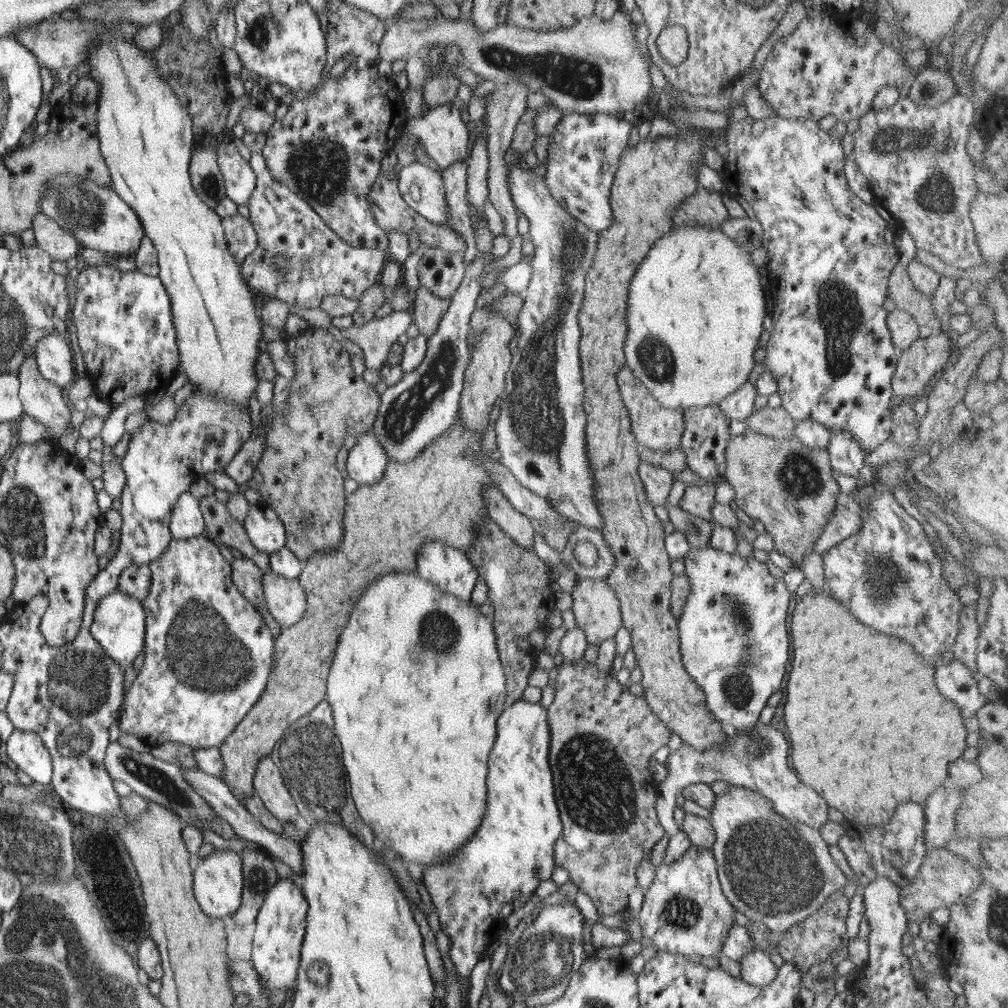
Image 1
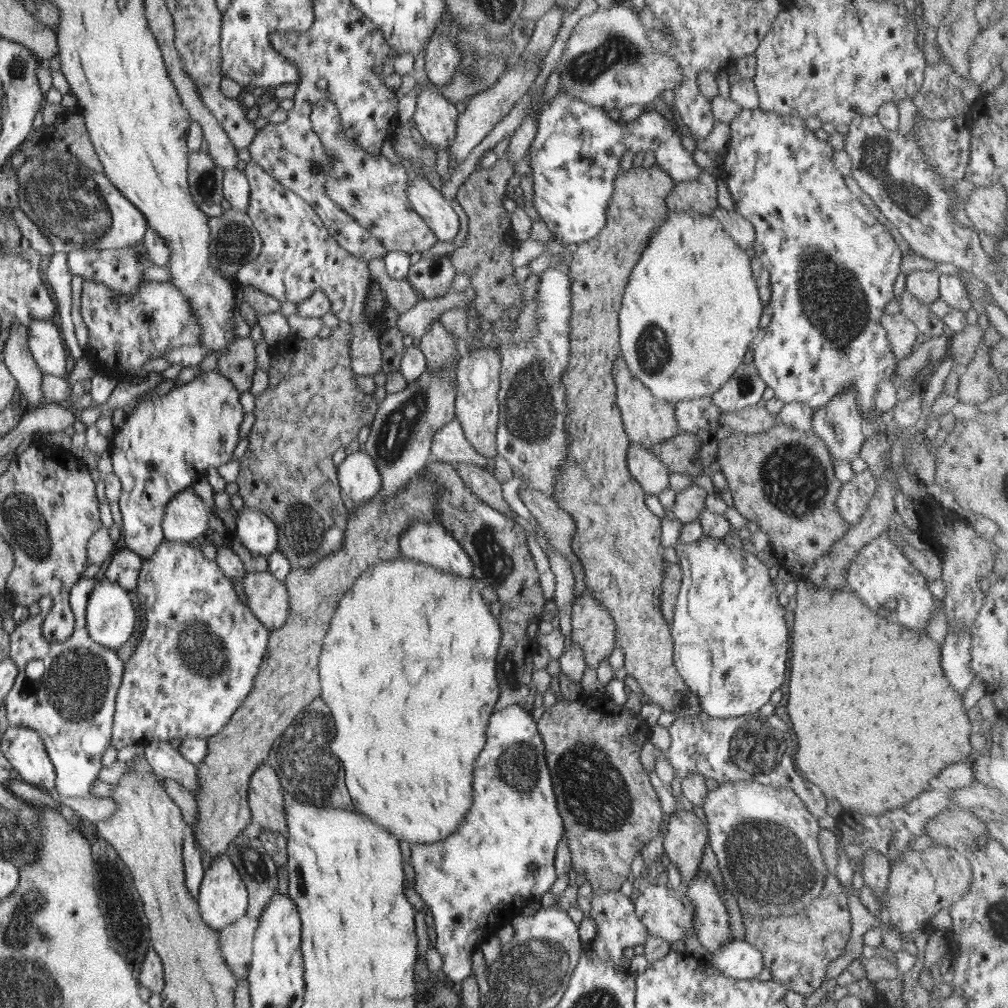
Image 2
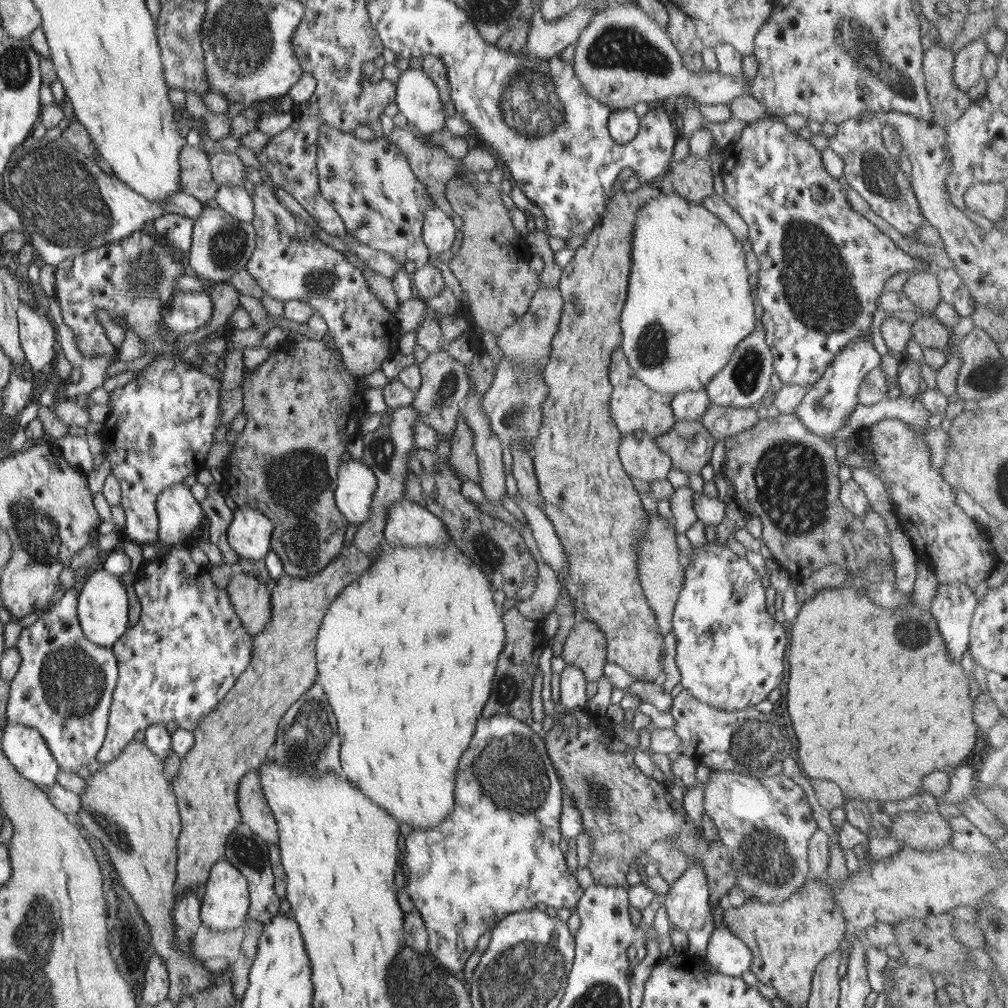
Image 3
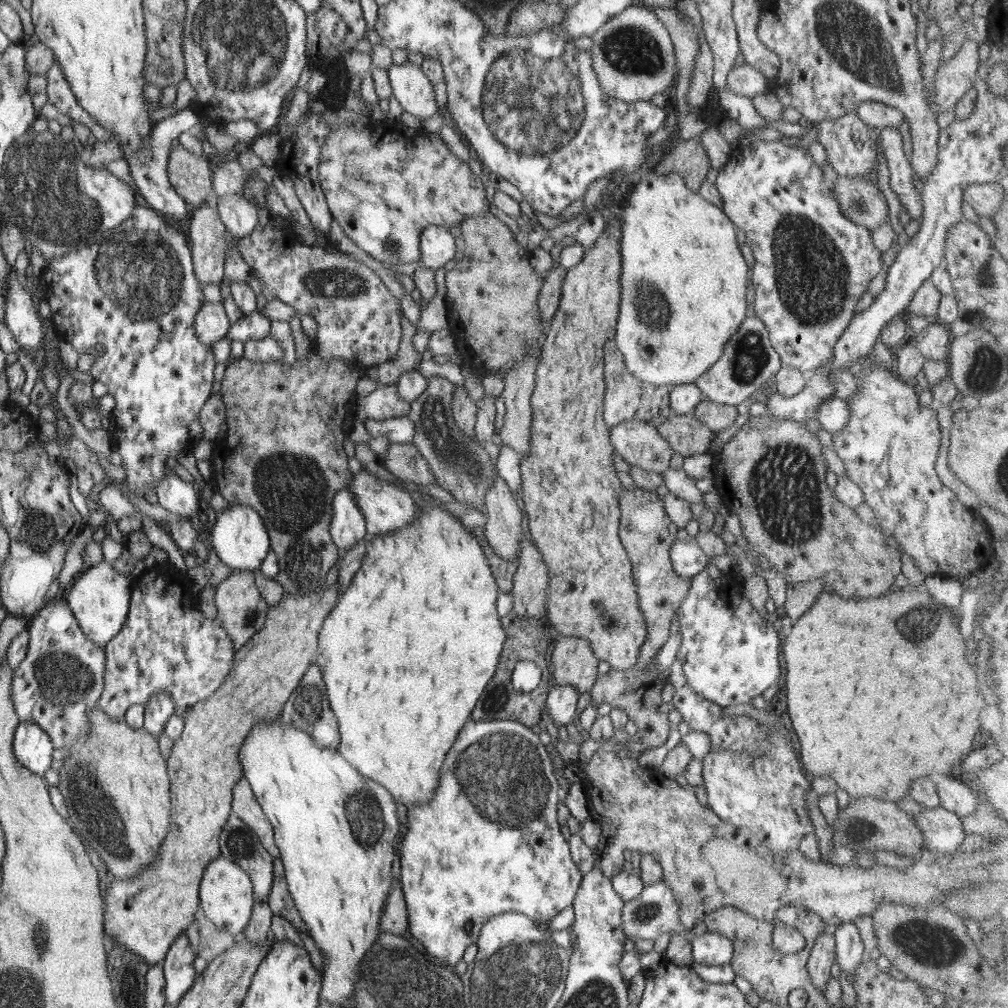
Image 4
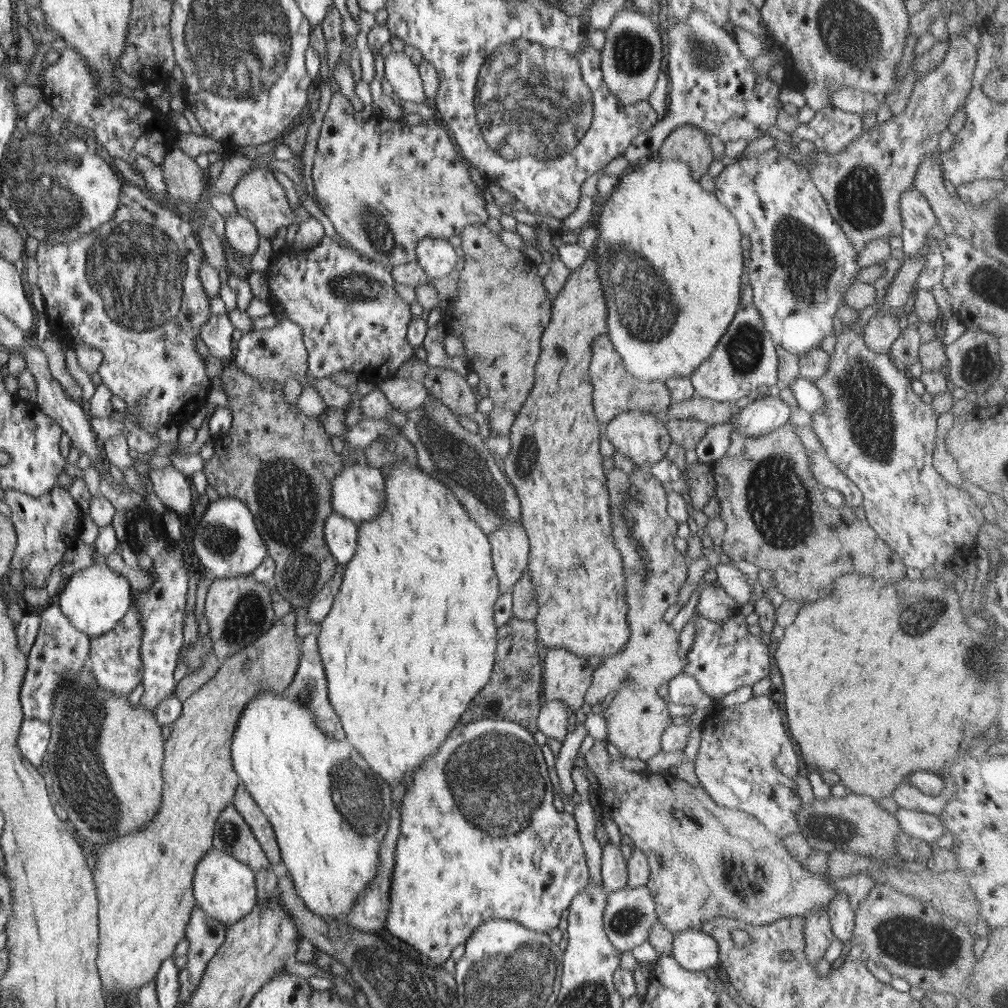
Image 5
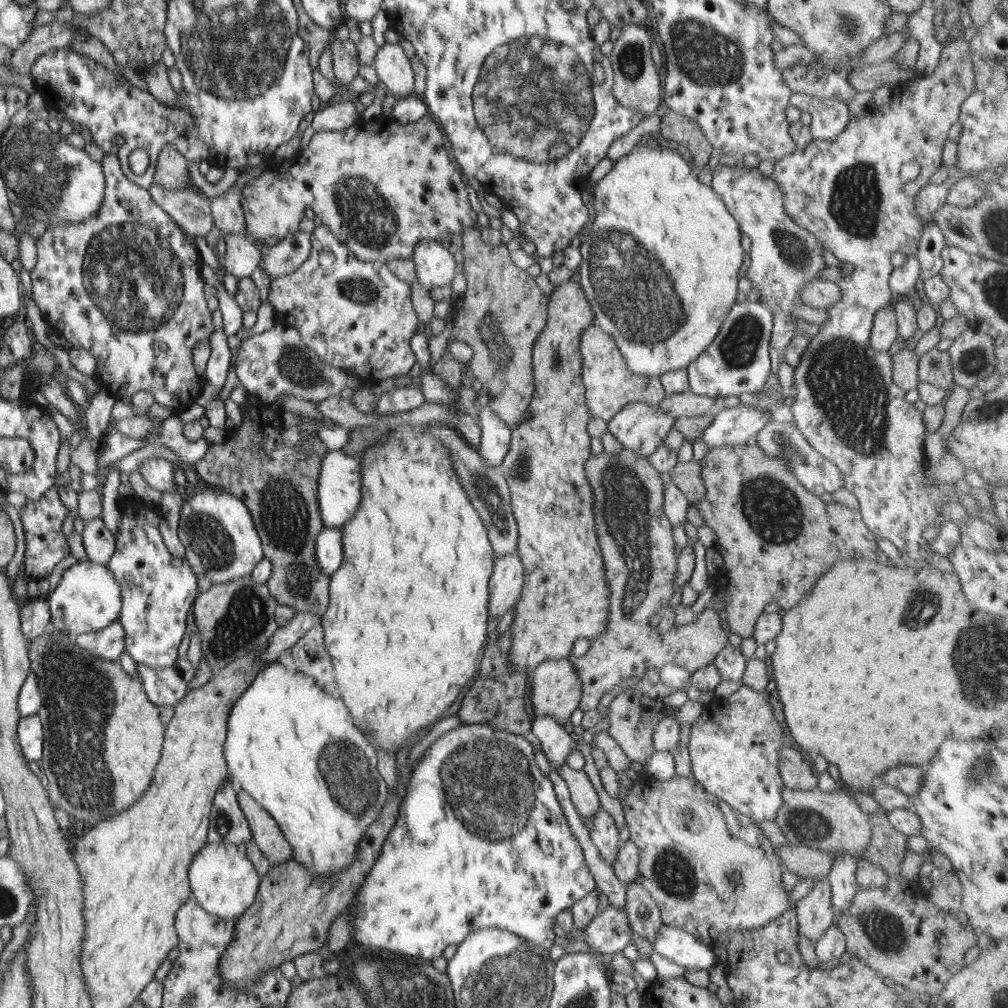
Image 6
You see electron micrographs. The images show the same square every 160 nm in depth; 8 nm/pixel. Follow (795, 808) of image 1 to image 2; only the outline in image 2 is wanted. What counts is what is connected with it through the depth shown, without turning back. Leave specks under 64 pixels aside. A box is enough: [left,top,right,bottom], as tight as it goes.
[665,708,827,819]

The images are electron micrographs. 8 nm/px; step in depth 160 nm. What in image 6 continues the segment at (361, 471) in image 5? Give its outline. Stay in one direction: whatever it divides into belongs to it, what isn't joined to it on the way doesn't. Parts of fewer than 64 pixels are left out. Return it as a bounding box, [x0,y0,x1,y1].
[317,451,362,528]

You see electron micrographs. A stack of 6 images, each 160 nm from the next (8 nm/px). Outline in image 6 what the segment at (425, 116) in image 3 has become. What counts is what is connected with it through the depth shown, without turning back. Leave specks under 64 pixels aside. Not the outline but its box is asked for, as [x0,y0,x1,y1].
[373,42,415,97]

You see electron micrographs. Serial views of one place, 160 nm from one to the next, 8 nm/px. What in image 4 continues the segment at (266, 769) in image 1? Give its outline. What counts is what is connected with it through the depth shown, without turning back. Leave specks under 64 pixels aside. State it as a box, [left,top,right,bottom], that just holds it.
[231,777,279,860]

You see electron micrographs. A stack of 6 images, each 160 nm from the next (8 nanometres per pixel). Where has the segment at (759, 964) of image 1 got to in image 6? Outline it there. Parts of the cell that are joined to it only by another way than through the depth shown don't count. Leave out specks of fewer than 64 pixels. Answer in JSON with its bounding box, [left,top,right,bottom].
[653,924,716,972]

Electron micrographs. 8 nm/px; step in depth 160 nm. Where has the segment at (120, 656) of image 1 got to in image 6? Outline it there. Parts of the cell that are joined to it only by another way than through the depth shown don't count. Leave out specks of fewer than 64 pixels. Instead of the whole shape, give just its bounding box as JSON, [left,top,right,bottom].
[45,560,124,637]

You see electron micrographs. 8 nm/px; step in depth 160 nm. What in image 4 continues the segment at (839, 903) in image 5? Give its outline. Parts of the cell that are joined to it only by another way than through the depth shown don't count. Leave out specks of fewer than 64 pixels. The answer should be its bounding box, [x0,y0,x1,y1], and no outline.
[831,922,864,976]

